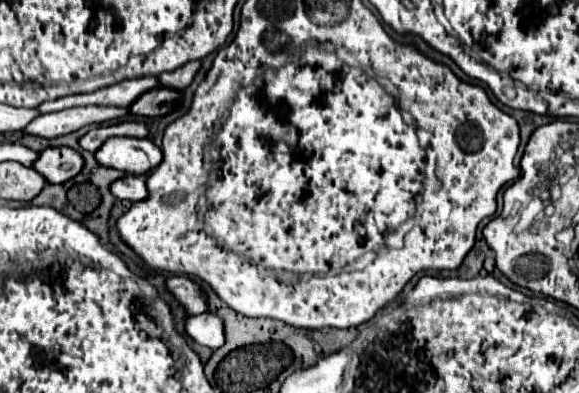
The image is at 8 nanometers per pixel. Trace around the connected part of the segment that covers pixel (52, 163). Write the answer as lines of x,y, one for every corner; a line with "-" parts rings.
67,146
47,148
35,162
35,170
49,180
49,184
63,184
75,178
83,168
83,156

